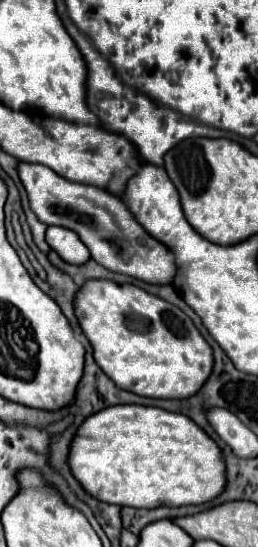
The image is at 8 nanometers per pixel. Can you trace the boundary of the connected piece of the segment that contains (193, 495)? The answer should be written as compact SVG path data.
M118 404L90 414L76 430L68 452L68 468L96 500L118 500L106 504L132 506L132 508L158 508L158 506L184 506L202 504L212 500L224 490L224 460L216 442L200 430L188 416L168 412L154 406Z

